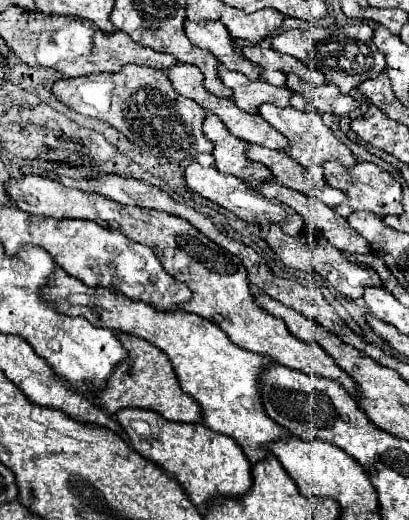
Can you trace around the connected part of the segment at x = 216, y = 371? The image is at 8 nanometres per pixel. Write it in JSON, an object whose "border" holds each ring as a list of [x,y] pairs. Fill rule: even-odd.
{"border":[[[58,264],[56,274],[52,274],[52,282],[48,282],[48,290],[44,290],[44,296],[52,298],[56,302],[56,310],[62,314],[84,316],[92,320],[94,326],[110,328],[116,332],[122,330],[158,346],[172,362],[182,390],[198,402],[204,424],[214,432],[234,438],[252,464],[264,458],[264,446],[268,442],[276,442],[288,436],[288,430],[266,416],[260,402],[258,374],[270,360],[234,346],[216,324],[182,310],[156,310],[152,304],[130,300],[128,296],[110,288],[88,288],[80,280],[66,274]]]}

